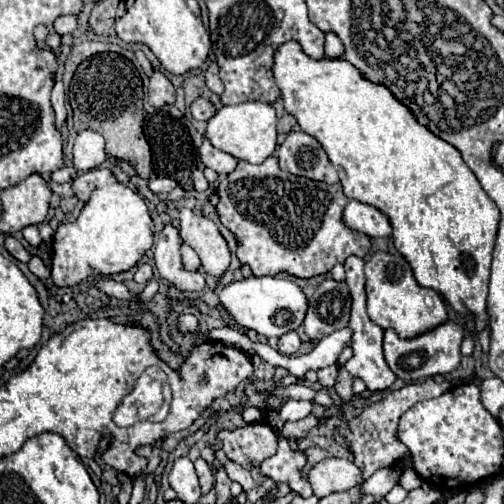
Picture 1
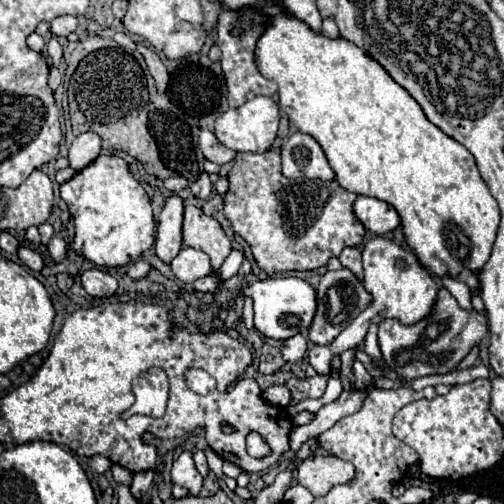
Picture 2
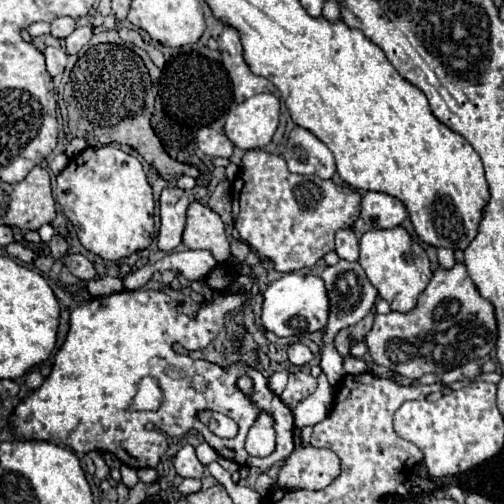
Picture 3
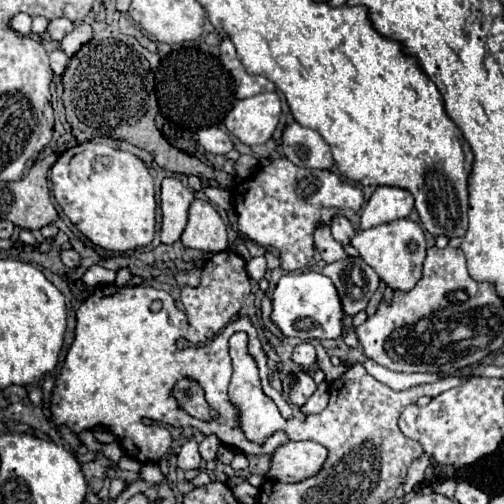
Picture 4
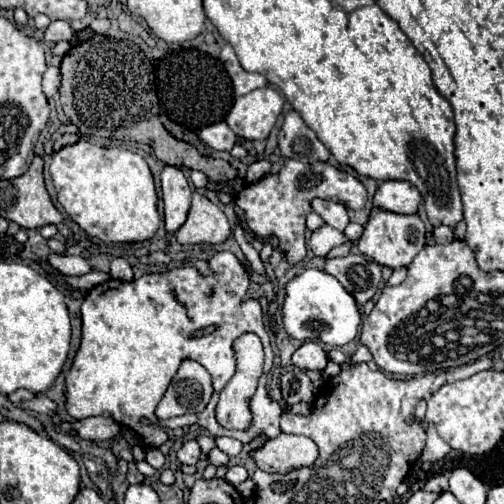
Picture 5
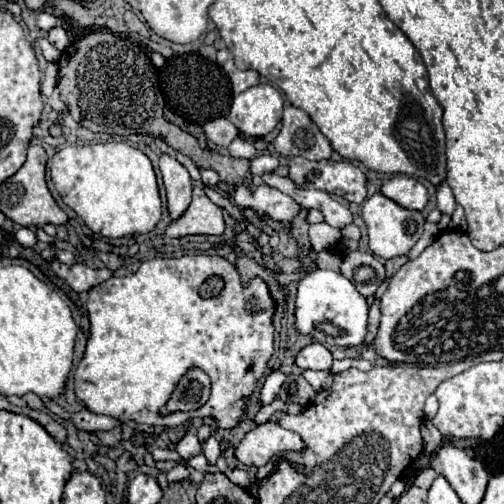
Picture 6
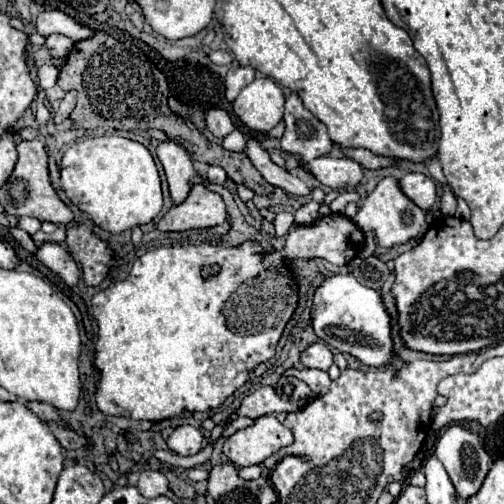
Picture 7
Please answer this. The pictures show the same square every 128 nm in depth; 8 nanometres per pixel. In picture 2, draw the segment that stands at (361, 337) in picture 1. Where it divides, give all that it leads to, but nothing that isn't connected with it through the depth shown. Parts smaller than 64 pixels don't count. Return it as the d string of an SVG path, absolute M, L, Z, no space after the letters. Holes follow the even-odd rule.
M344 248L342 254L338 256L338 260L342 262L342 266L350 268L358 278L362 278L362 260L360 260L360 250L358 248ZM372 324L370 330L368 330L368 334L366 334L366 340L364 340L364 352L370 354L374 360L378 360L378 364L384 364L380 348L378 348L378 340L376 340L376 330L378 330L378 326Z

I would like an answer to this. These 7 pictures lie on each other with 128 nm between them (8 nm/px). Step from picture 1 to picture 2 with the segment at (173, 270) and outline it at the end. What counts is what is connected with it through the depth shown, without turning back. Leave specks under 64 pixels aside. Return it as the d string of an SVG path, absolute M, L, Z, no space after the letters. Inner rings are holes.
M178 194L164 198L164 208L158 218L158 234L156 234L156 254L170 264L170 260L182 248L182 214L184 214L184 200ZM214 274L212 276L204 276L200 280L196 280L194 284L194 290L200 290L202 293L213 293L216 291L216 280L214 280Z

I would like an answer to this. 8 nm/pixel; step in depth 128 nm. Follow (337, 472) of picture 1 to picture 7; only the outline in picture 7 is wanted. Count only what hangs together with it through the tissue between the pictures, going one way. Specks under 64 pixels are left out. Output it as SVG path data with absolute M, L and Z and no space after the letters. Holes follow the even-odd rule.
M274 414L260 416L252 426L234 432L226 438L222 452L236 466L262 464L268 456L292 444L292 432L284 428Z

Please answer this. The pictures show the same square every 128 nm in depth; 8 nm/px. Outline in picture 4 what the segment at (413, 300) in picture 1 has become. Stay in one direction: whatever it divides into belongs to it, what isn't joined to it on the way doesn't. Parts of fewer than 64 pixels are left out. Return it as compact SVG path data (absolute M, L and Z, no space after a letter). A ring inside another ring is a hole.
M410 218L392 220L388 224L380 224L370 230L358 232L350 240L350 244L358 250L360 258L368 262L392 290L410 290L422 276L422 262L426 258L426 238L420 224ZM320 384L318 390L310 396L310 400L300 408L304 414L316 414L324 410L328 404L328 384Z

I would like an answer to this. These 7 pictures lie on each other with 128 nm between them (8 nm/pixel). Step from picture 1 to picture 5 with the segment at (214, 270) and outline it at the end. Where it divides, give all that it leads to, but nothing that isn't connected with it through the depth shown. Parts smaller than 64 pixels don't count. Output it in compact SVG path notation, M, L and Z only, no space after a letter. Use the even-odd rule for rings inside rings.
M194 192L186 222L174 232L180 244L220 244L230 236L230 224L224 212L206 196Z

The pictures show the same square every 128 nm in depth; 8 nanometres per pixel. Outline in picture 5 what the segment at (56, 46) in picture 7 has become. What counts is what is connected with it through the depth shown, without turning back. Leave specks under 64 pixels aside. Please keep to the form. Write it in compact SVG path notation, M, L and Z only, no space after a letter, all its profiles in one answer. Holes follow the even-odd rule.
M56 20L56 22L52 22L52 24L46 28L46 32L44 32L44 42L56 44L56 42L60 42L60 40L70 40L72 34L74 34L74 30L70 28L68 22Z

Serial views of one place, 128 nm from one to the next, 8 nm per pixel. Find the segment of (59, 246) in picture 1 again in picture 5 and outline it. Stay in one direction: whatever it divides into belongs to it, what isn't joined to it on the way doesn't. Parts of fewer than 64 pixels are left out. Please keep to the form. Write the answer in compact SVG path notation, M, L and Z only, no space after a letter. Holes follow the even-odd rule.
M78 140L52 154L50 174L58 202L90 236L104 242L142 242L156 234L160 224L156 186L152 172L140 154Z

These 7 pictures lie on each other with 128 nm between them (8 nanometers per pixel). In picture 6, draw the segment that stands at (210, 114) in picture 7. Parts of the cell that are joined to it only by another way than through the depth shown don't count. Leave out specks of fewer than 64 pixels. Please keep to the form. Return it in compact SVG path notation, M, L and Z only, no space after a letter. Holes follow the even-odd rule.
M216 118L216 120L206 122L204 132L206 132L208 140L212 140L218 146L228 146L238 136L236 126L228 118Z

